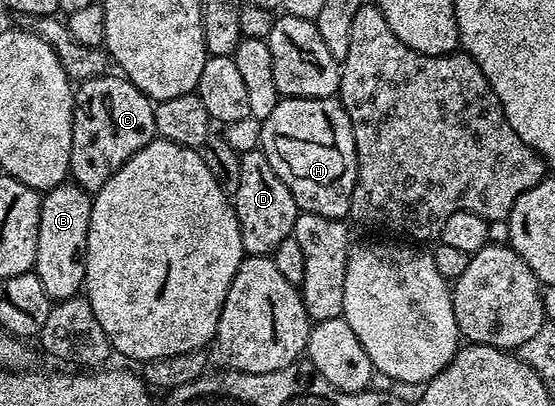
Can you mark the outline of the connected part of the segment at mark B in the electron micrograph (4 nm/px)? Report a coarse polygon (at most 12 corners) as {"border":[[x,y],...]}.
{"border":[[74,183],[39,203],[33,272],[52,302],[87,280],[92,194]]}

